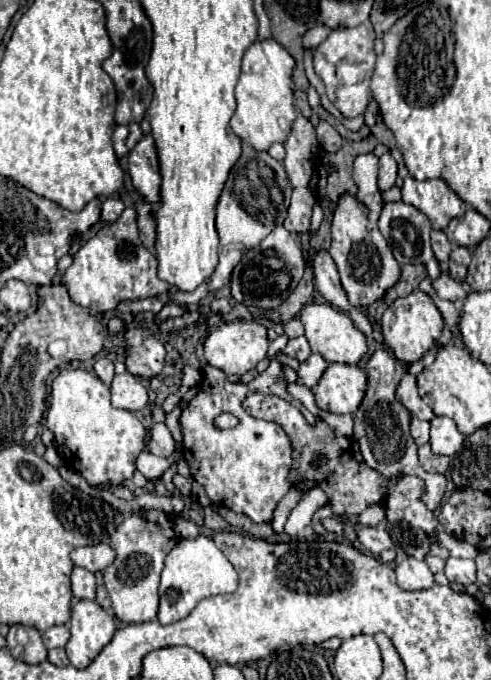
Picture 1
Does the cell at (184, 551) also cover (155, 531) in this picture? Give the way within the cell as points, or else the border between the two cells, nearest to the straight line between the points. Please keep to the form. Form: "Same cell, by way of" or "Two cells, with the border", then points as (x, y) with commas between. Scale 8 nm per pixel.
Two cells, with the border (157, 620), (160, 604), (158, 593), (160, 575), (163, 571), (167, 554), (171, 552), (180, 539)

